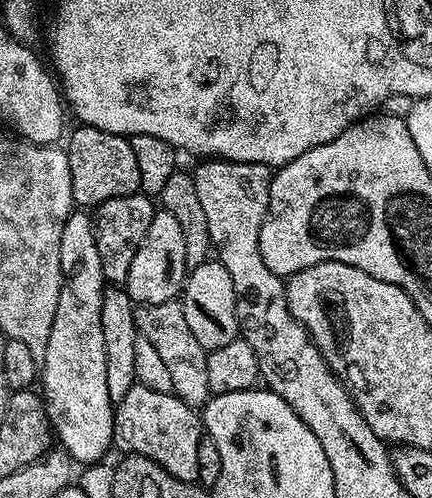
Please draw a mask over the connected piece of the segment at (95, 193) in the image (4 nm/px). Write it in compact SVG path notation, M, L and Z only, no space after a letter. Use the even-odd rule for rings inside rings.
M75 125L70 143L64 149L68 156L68 168L72 172L72 196L78 208L96 208L104 200L135 193L140 187L140 168L136 168L136 156L132 144L124 134L104 132L95 126Z

